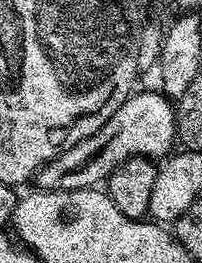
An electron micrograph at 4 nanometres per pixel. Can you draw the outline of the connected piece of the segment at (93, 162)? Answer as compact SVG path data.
M132 92L125 104L117 107L113 115L89 139L81 139L73 147L61 151L51 161L47 161L35 174L33 181L39 189L90 189L99 187L125 159L130 157L150 157L163 159L172 152L176 144L175 107L162 92Z

